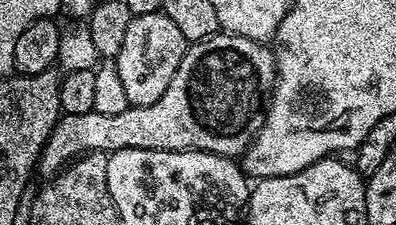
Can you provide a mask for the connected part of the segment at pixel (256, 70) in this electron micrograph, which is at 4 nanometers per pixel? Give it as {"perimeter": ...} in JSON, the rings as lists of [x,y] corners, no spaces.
{"perimeter":[[[217,34],[209,40],[197,40],[185,51],[178,70],[174,70],[174,78],[170,78],[170,86],[166,86],[166,94],[162,94],[158,102],[150,102],[150,106],[137,108],[129,106],[122,110],[122,114],[98,114],[92,111],[90,114],[61,115],[40,152],[39,175],[44,175],[44,178],[56,176],[72,161],[88,152],[111,154],[127,148],[213,152],[229,158],[243,157],[244,151],[264,125],[266,101],[275,87],[276,58],[267,43],[231,34]]]}

